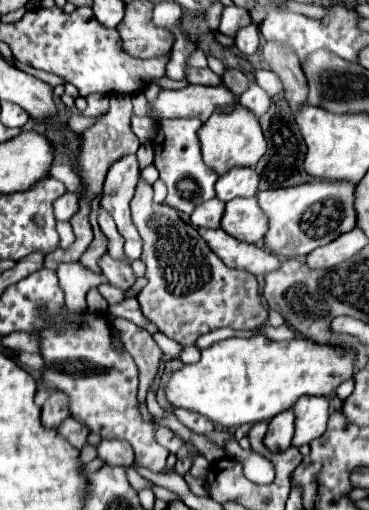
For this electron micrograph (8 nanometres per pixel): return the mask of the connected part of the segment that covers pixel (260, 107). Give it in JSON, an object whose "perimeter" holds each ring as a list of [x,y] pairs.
{"perimeter":[[[251,82],[249,90],[245,94],[239,96],[239,104],[245,106],[247,110],[251,110],[257,118],[261,118],[267,110],[269,110],[269,104],[271,104],[271,98],[269,94],[255,82]]]}

